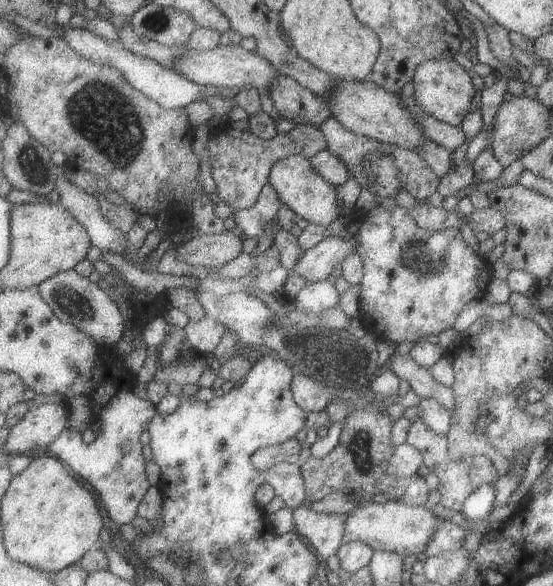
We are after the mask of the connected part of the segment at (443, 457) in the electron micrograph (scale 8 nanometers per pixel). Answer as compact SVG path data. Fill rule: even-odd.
M422 418L416 419L410 426L408 444L420 450L423 456L423 464L429 468L429 472L435 474L440 480L439 492L441 501L439 508L449 512L451 510L461 512L462 505L466 502L469 494L475 491L485 482L494 482L498 480L498 470L489 458L484 455L474 455L464 460L452 460L448 456L448 443L444 434L436 434L426 421Z

